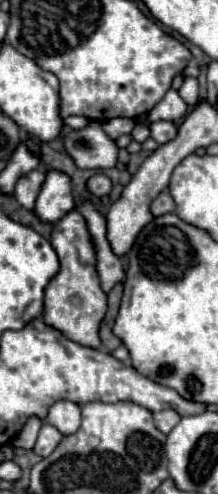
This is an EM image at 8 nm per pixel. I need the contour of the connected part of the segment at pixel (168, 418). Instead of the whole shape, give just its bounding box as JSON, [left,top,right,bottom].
[154,410,180,434]

